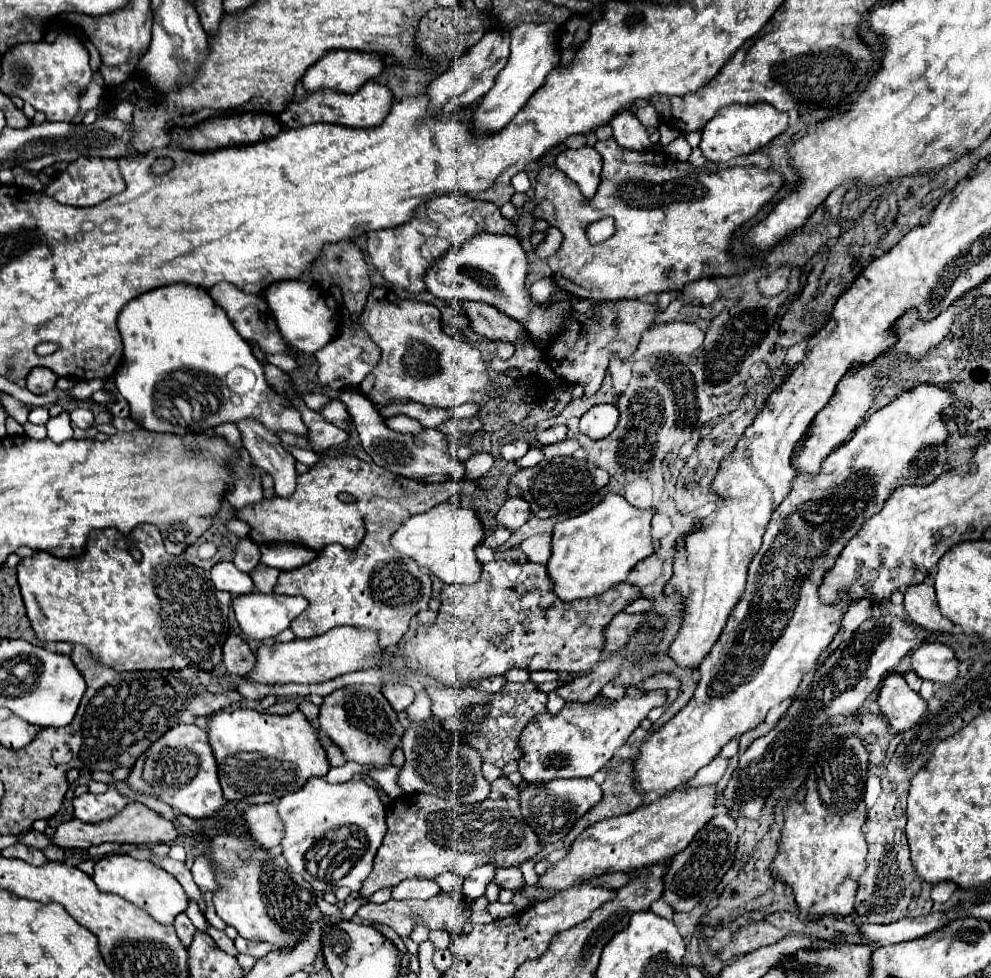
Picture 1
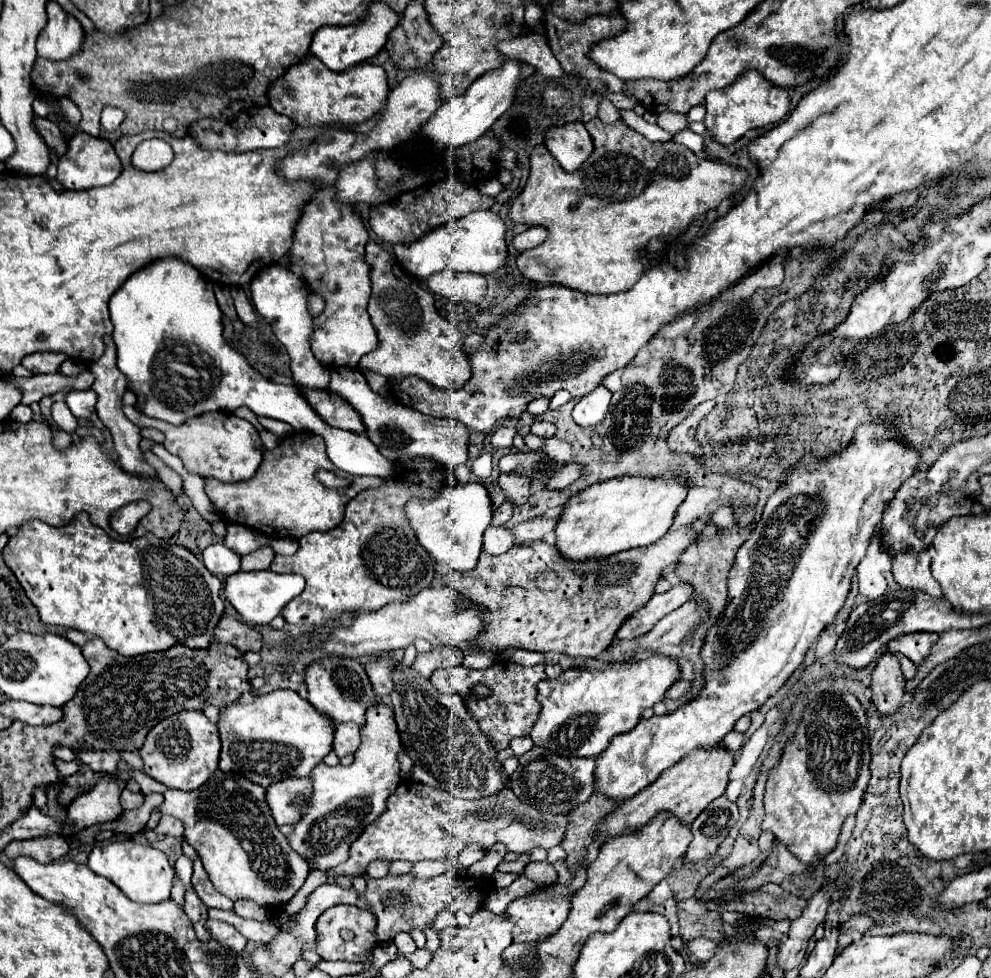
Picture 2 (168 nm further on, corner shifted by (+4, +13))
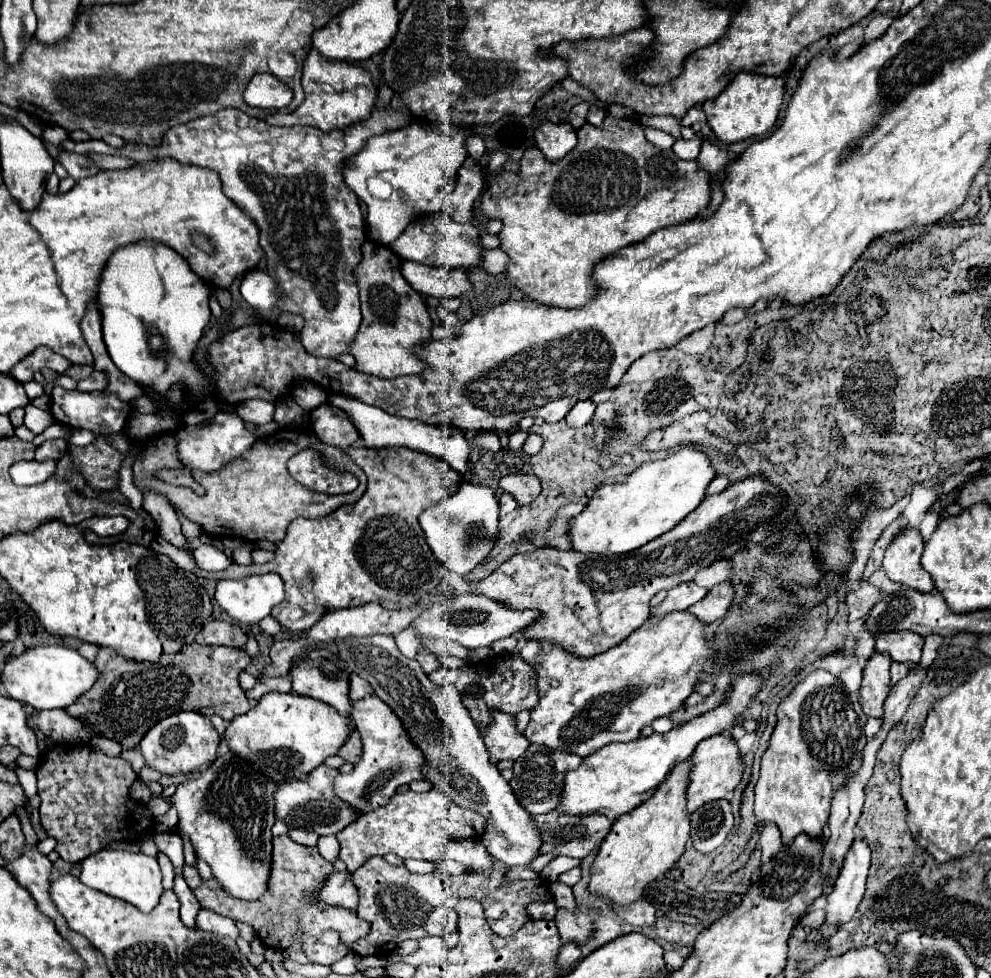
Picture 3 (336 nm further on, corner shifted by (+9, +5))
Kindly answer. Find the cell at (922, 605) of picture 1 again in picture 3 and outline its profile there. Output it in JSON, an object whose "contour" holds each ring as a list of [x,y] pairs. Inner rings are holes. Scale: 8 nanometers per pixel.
{"contour":[[[909,528],[905,534],[899,534],[893,538],[885,552],[883,570],[887,572],[889,580],[903,584],[907,588],[919,590],[919,592],[931,592],[933,580],[931,574],[921,566],[921,554],[923,554],[923,540],[919,530]]]}

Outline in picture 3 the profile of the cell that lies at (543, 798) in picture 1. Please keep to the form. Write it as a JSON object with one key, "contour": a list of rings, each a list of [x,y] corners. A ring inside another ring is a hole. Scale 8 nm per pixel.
{"contour":[[[531,744],[525,754],[515,760],[513,766],[513,778],[511,778],[511,788],[515,798],[519,800],[519,804],[529,812],[529,814],[545,814],[551,810],[557,810],[559,800],[561,800],[561,792],[563,792],[563,782],[565,782],[565,774],[569,770],[579,768],[581,758],[575,754],[567,754],[567,752],[557,752],[557,750],[549,750],[547,746],[537,746]]]}

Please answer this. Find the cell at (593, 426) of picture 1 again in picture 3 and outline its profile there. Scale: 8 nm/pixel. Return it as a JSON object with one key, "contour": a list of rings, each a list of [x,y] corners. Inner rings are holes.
{"contour":[[[581,400],[567,416],[567,424],[571,428],[581,428],[585,424],[589,424],[593,420],[593,414],[595,414],[595,402],[593,400]]]}

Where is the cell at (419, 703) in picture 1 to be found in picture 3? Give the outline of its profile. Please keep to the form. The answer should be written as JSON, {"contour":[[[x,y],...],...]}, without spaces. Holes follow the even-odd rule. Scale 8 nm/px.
{"contour":[[[417,656],[417,662],[421,664],[425,674],[431,674],[433,670],[437,670],[441,666],[441,662],[437,660],[437,656]]]}

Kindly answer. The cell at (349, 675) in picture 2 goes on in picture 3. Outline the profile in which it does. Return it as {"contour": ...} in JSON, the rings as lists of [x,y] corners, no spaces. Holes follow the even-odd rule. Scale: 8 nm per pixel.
{"contour":[[[327,648],[309,650],[309,654],[291,668],[291,676],[293,676],[295,694],[321,700],[321,702],[333,706],[345,718],[351,716],[353,706],[349,700],[349,670],[347,670],[345,662],[339,656],[335,656],[331,650],[327,650]]]}

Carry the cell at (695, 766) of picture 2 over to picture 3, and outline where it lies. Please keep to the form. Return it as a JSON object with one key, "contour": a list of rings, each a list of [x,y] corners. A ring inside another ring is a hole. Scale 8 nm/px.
{"contour":[[[729,734],[705,738],[703,742],[699,742],[699,746],[695,748],[689,760],[691,760],[691,766],[689,766],[689,786],[687,786],[687,812],[695,812],[695,808],[711,800],[727,798],[741,782],[743,762],[739,758],[737,744]]]}

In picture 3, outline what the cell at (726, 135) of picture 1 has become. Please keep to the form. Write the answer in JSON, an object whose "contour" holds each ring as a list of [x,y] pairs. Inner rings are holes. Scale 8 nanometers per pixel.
{"contour":[[[743,72],[731,80],[731,84],[721,92],[721,96],[707,100],[703,104],[703,112],[707,116],[707,124],[713,130],[713,134],[717,136],[717,140],[721,144],[735,144],[745,138],[771,132],[777,122],[777,116],[779,116],[779,110],[783,104],[783,96],[785,96],[783,78]]]}

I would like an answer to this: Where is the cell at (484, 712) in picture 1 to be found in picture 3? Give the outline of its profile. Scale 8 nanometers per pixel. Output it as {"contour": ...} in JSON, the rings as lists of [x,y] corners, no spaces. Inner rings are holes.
{"contour":[[[515,650],[511,654],[499,654],[489,660],[467,664],[465,668],[437,668],[429,674],[429,680],[437,686],[453,684],[463,700],[463,706],[469,710],[471,718],[477,726],[489,726],[491,724],[491,710],[501,710],[507,714],[517,714],[521,710],[533,710],[537,704],[537,682],[535,682],[535,670],[521,658],[521,654]]]}

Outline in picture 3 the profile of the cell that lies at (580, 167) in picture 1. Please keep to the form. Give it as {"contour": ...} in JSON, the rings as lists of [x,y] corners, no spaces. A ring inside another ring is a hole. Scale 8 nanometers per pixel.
{"contour":[[[569,122],[563,124],[543,124],[535,130],[535,142],[539,146],[539,150],[543,150],[545,158],[549,162],[561,160],[563,156],[567,156],[567,152],[571,152],[571,148],[575,148],[577,144],[577,132],[573,130],[573,126]]]}

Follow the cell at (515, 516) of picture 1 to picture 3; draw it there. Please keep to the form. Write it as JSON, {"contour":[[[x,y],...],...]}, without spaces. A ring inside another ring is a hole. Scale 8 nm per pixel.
{"contour":[[[515,472],[515,474],[507,474],[499,480],[499,486],[503,488],[503,492],[509,492],[519,506],[531,504],[537,496],[539,496],[539,480],[533,474],[527,472]]]}

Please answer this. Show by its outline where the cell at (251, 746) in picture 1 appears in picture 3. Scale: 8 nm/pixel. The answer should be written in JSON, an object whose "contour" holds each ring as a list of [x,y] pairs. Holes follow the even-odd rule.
{"contour":[[[269,692],[247,714],[233,718],[227,724],[223,738],[233,754],[239,754],[257,768],[257,772],[263,772],[269,780],[281,784],[293,780],[297,774],[309,774],[321,766],[325,758],[335,756],[349,730],[349,720],[319,700],[293,692]]]}

